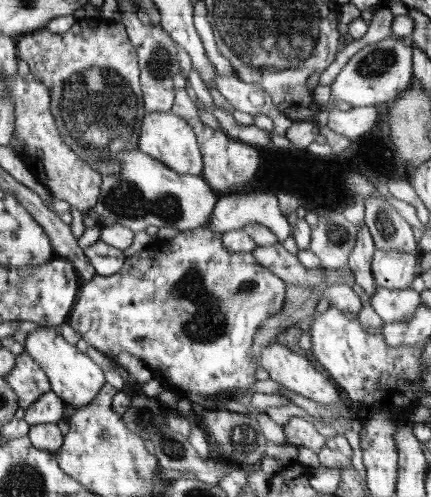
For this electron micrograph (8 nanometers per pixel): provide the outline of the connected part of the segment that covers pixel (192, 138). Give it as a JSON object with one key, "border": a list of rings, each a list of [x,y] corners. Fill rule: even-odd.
{"border":[[[148,113],[143,122],[143,132],[140,135],[139,149],[147,152],[160,160],[160,163],[167,164],[180,175],[202,176],[202,154],[192,127],[180,117],[167,113]]]}

